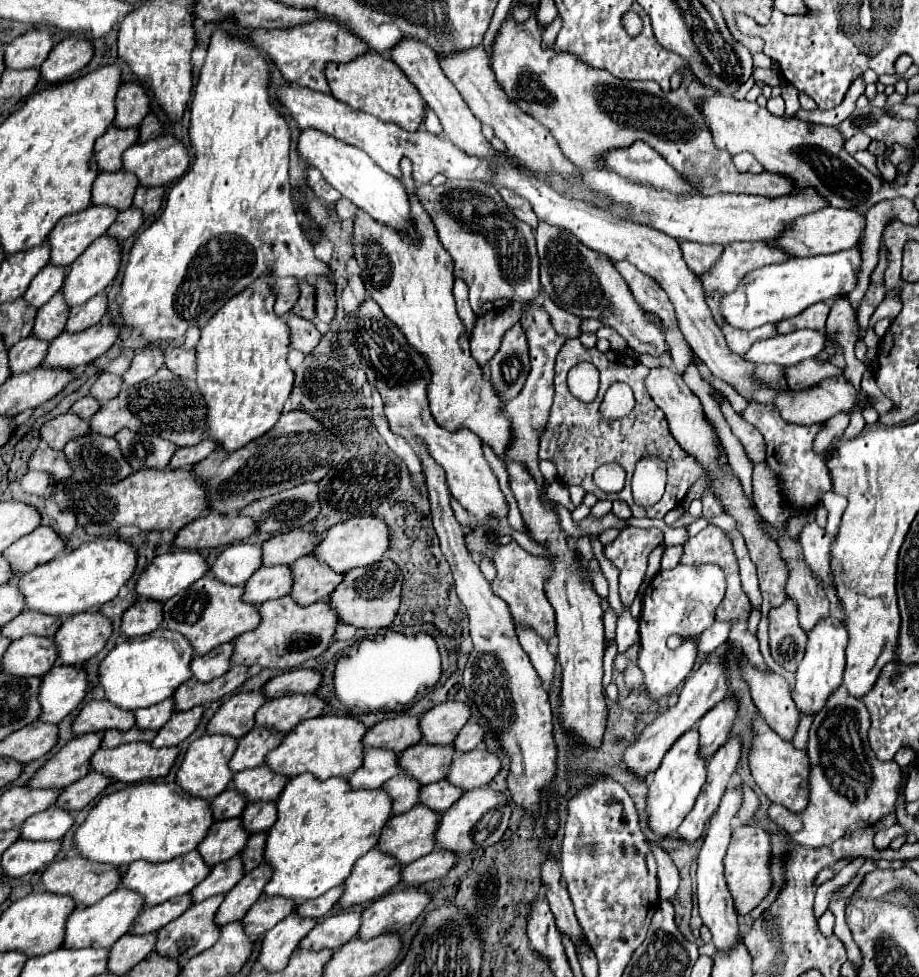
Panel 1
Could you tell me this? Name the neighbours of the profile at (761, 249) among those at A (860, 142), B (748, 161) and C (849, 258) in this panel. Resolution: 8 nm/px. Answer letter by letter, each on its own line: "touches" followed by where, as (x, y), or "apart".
A: apart
B: apart
C: touches (754, 270)

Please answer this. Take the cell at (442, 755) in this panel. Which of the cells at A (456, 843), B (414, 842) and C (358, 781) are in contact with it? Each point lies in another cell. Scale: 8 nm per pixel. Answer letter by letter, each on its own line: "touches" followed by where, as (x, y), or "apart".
A: apart
B: apart
C: touches (399, 763)

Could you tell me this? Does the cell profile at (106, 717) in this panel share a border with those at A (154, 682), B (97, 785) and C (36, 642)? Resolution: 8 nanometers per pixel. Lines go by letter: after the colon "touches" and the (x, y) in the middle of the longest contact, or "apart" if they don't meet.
A: touches (117, 705)
B: apart
C: apart

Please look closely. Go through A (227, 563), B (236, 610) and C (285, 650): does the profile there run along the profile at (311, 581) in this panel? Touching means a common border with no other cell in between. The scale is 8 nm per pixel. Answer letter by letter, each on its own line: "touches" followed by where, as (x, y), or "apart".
A: apart
B: apart
C: touches (306, 604)

